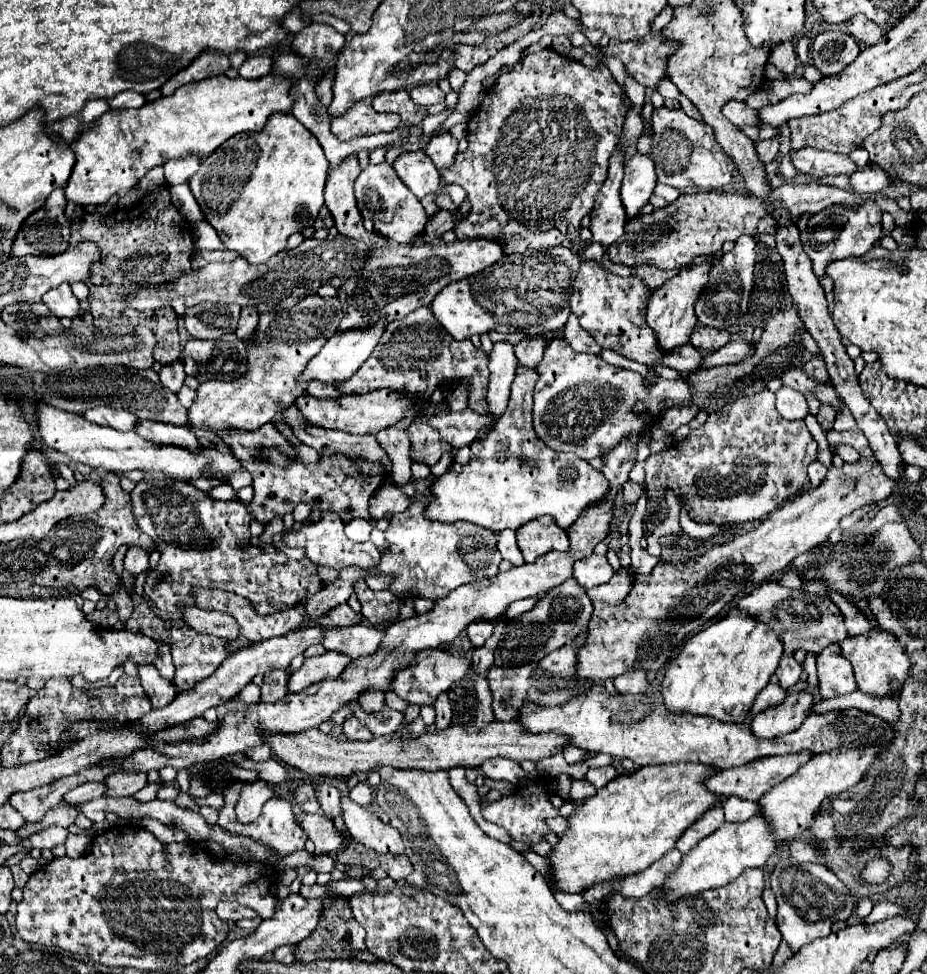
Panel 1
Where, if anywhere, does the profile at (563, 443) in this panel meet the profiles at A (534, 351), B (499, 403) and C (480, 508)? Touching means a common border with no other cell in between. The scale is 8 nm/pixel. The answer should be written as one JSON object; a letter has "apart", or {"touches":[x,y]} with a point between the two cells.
{"A":{"touches":[541,360]},"B":"apart","C":{"touches":[538,435]}}

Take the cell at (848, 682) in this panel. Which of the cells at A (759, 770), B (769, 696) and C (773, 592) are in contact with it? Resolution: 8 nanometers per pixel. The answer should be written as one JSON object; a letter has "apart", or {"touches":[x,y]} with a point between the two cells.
{"A":"apart","B":"apart","C":{"touches":[826,647]}}

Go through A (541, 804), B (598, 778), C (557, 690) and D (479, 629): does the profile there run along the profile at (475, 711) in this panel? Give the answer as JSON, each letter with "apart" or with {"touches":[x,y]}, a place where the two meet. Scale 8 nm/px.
{"A":"apart","B":"apart","C":{"touches":[491,692]},"D":{"touches":[488,637]}}

